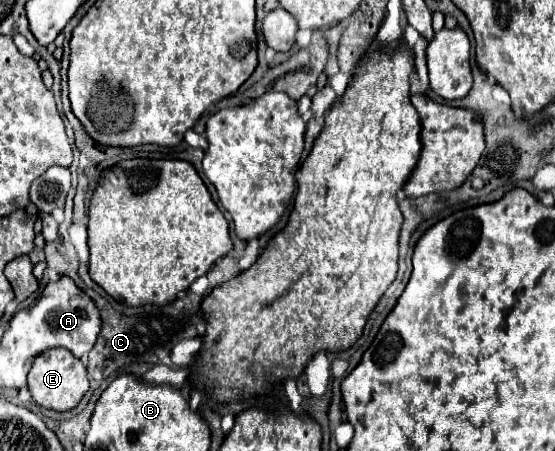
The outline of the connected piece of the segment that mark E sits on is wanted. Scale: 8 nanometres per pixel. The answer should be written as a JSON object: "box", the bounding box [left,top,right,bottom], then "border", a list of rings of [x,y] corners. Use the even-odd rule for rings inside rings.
{"box":[28,348,88,412],"border":[[[66,348],[44,350],[40,356],[36,356],[36,360],[28,372],[28,388],[38,406],[50,408],[56,412],[72,410],[88,390],[86,366],[76,356],[72,356],[72,352],[68,352]]]}

